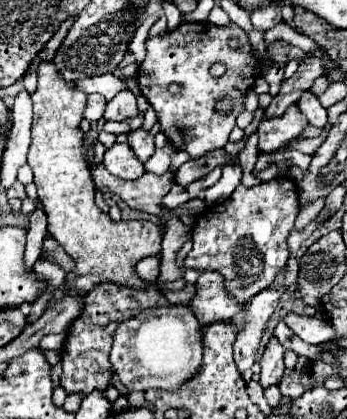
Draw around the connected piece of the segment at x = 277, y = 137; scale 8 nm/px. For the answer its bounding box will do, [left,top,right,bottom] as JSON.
[257,104,309,150]

